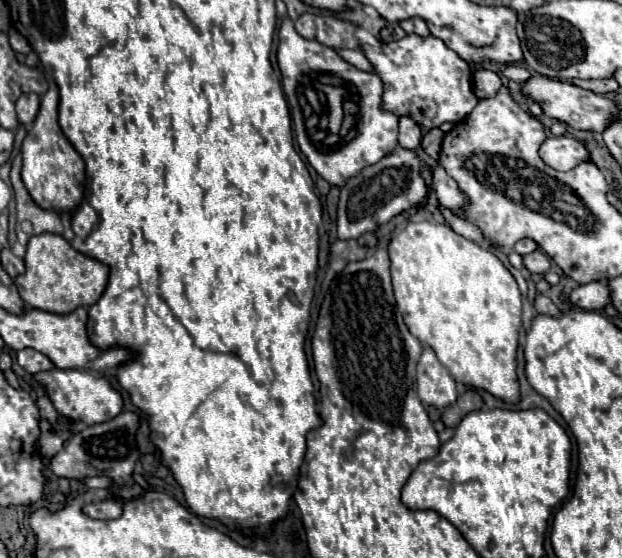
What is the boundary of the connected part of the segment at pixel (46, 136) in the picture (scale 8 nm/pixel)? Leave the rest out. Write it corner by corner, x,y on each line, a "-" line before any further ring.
51,84
49,90
41,96
41,108
33,122
33,128
27,132
21,154
23,154
23,182
33,196
33,200
47,210
55,212
71,212
79,206
83,198
83,182
85,180
85,164
79,152
71,146
57,122
57,108
59,108
59,92
57,86

